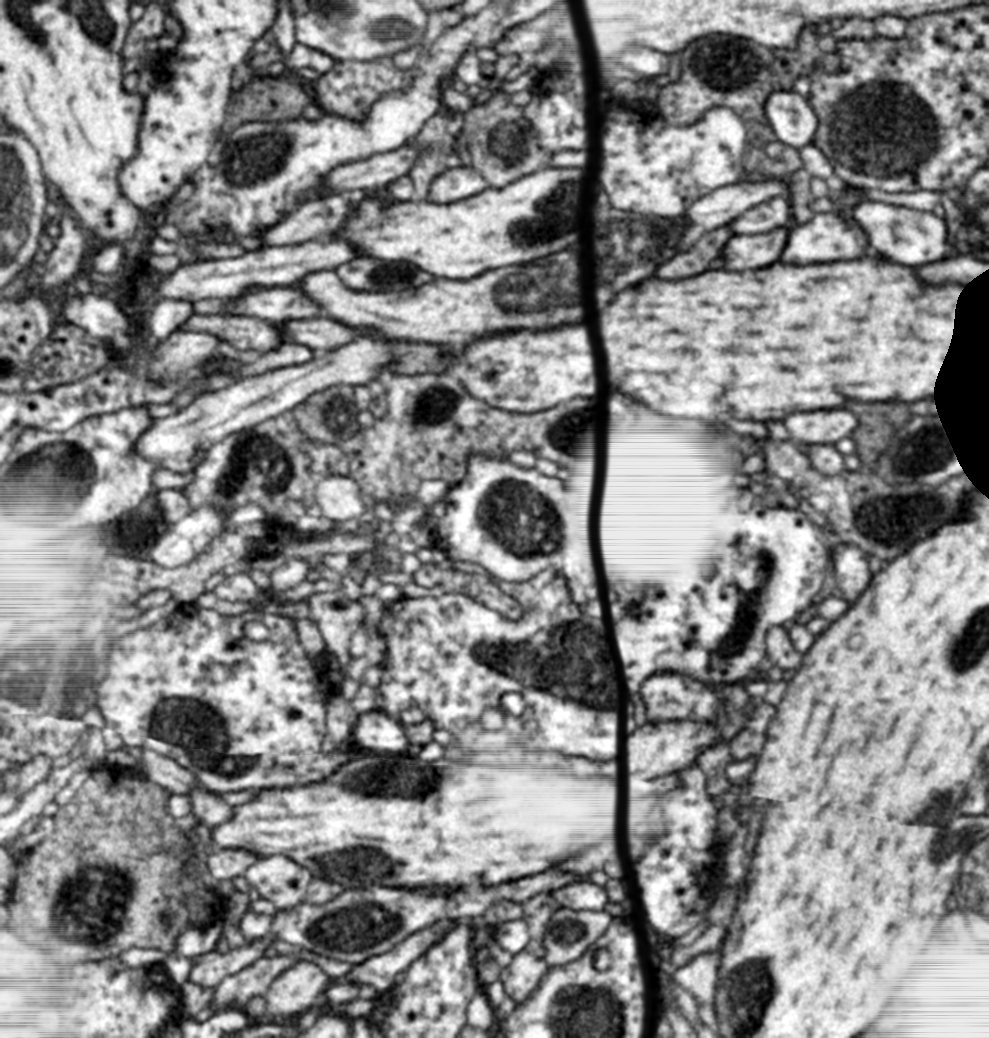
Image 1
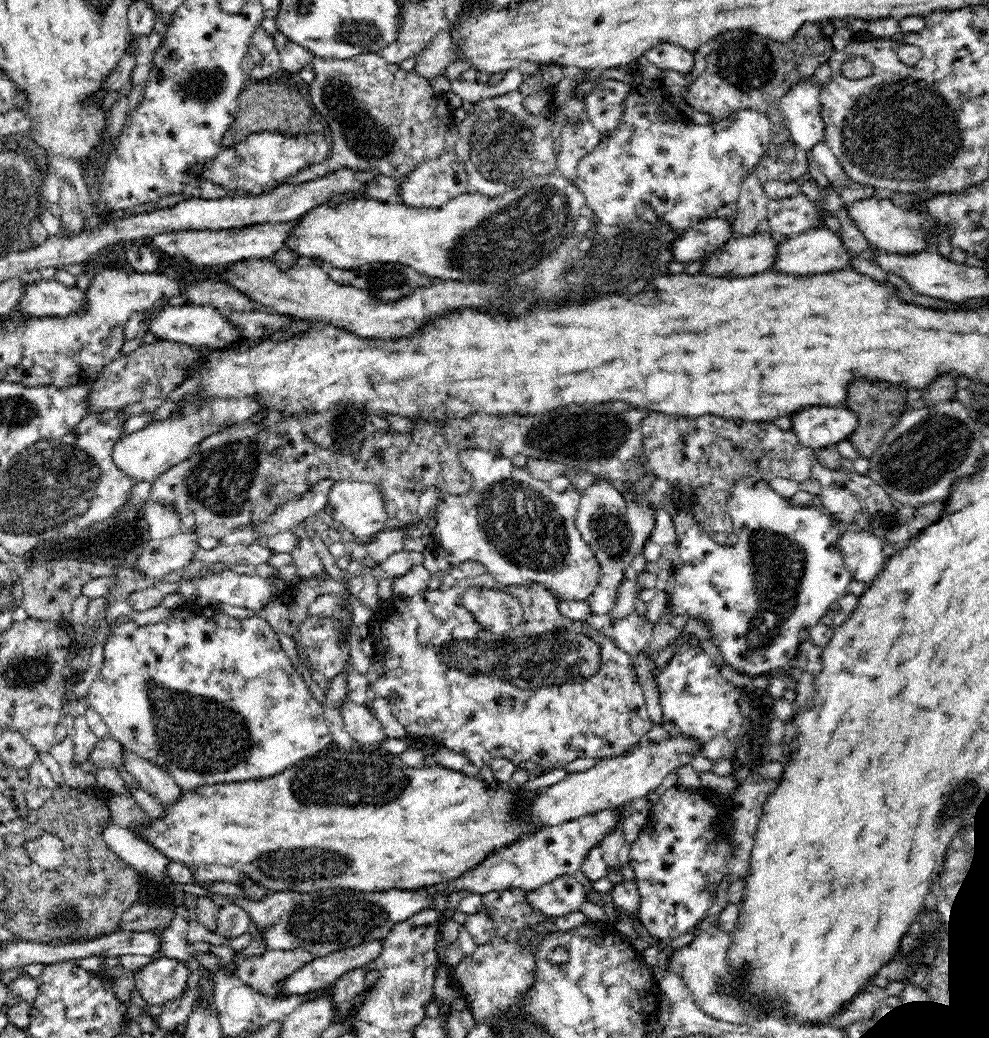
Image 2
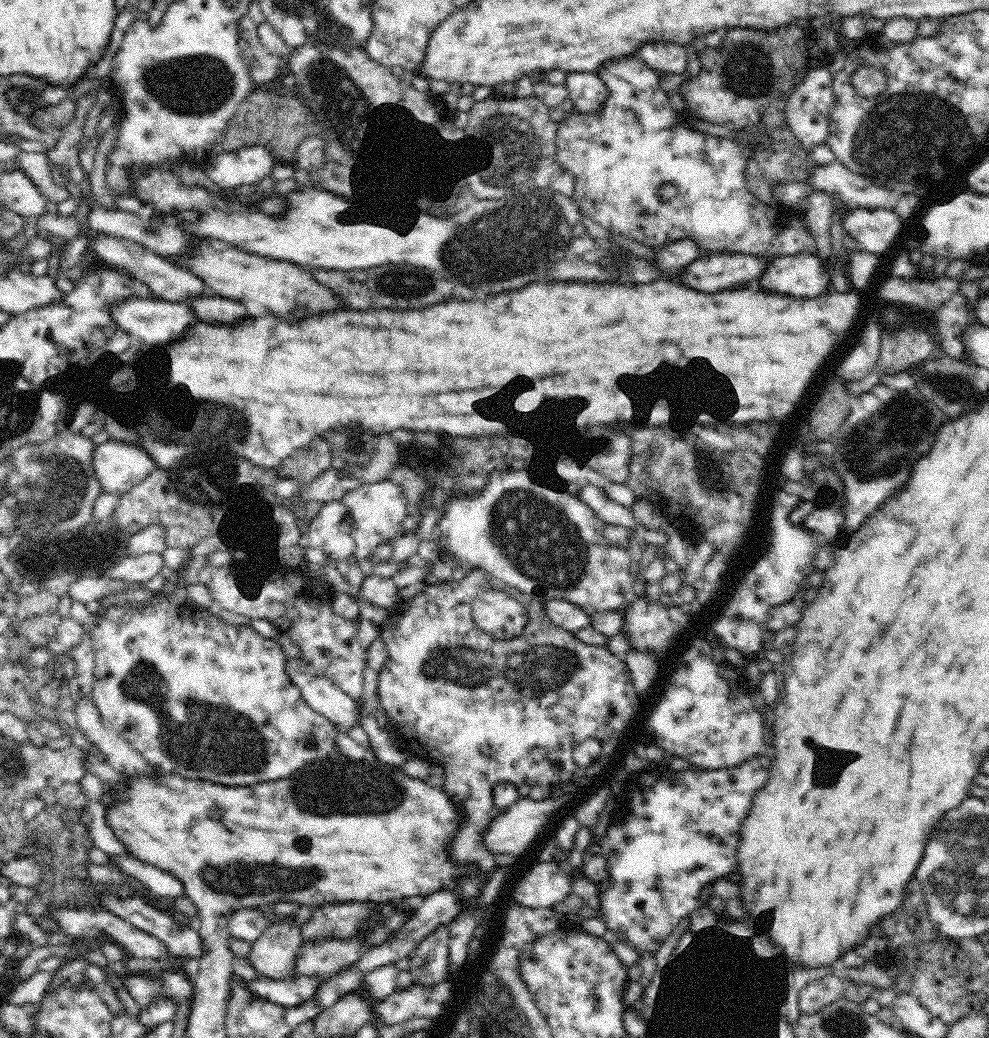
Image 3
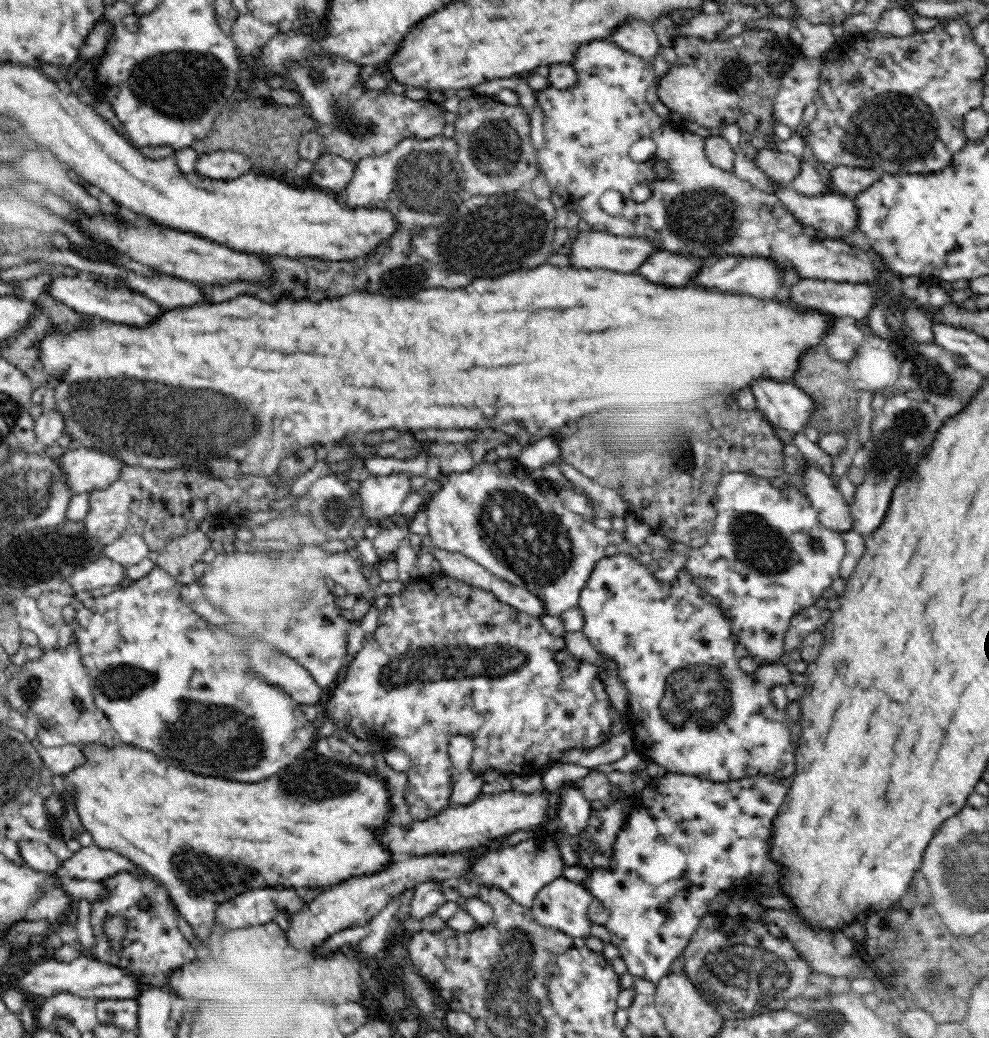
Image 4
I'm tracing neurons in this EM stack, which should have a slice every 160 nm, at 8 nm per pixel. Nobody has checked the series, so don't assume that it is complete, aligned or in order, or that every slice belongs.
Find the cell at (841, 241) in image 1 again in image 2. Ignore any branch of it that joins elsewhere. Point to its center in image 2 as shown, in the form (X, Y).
(817, 251)

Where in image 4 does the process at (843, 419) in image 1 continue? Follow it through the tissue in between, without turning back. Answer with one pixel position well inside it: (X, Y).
(785, 405)

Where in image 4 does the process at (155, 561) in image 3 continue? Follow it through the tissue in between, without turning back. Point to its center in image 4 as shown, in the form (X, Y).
(103, 572)

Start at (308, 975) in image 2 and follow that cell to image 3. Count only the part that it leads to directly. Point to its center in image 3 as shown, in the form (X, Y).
(287, 995)

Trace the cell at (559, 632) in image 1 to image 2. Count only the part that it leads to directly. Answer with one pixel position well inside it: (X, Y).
(443, 673)

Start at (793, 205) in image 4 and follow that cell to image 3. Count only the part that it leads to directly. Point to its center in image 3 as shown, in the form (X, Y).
(882, 233)

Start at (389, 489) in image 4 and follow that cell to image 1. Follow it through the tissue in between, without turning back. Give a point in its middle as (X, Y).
(339, 498)

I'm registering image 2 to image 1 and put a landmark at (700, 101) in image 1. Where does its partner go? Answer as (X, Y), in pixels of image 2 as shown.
(732, 102)

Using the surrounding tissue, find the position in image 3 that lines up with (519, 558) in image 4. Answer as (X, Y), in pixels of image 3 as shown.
(533, 566)

